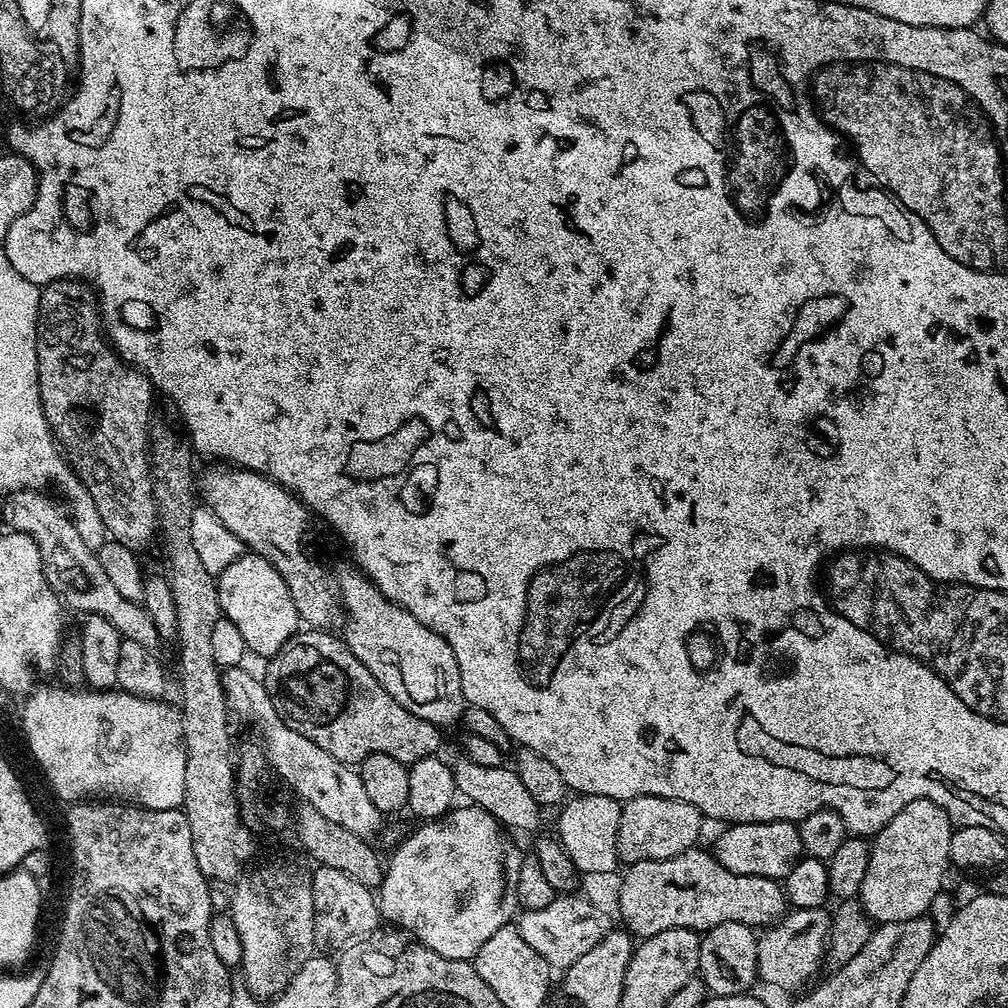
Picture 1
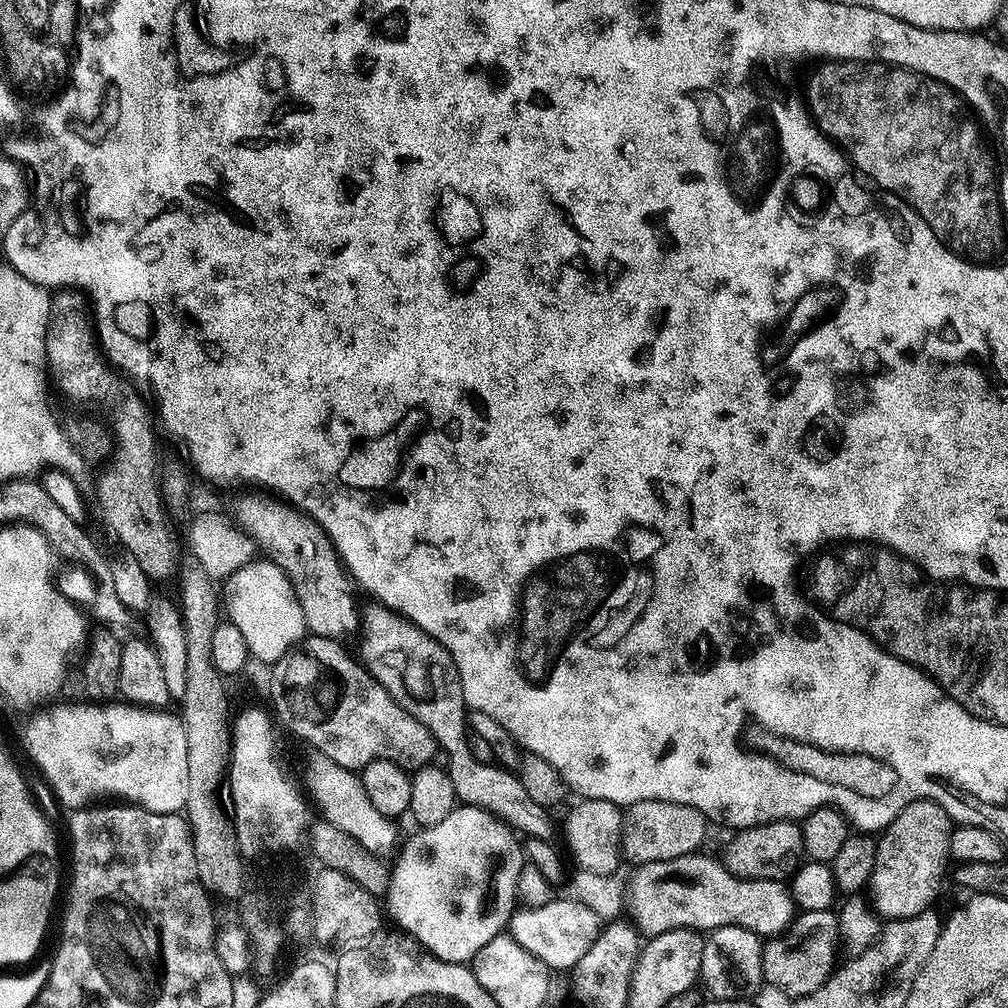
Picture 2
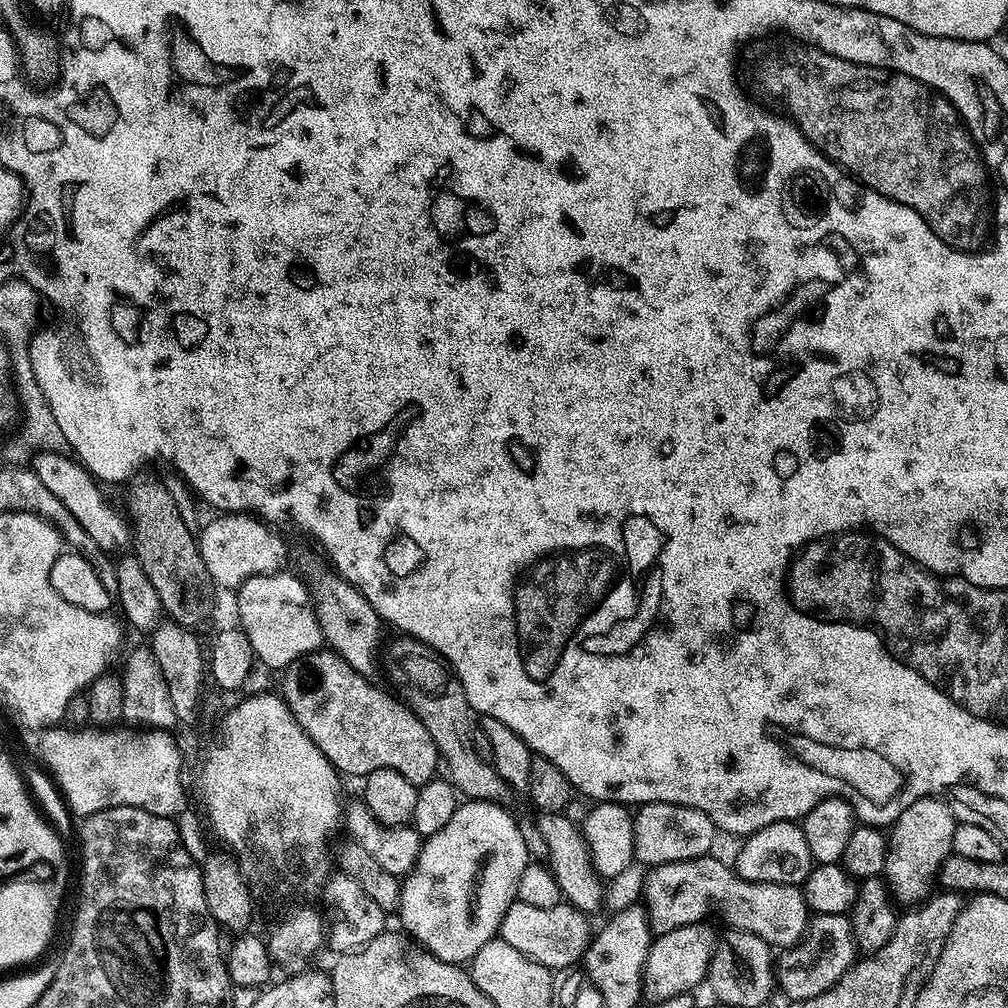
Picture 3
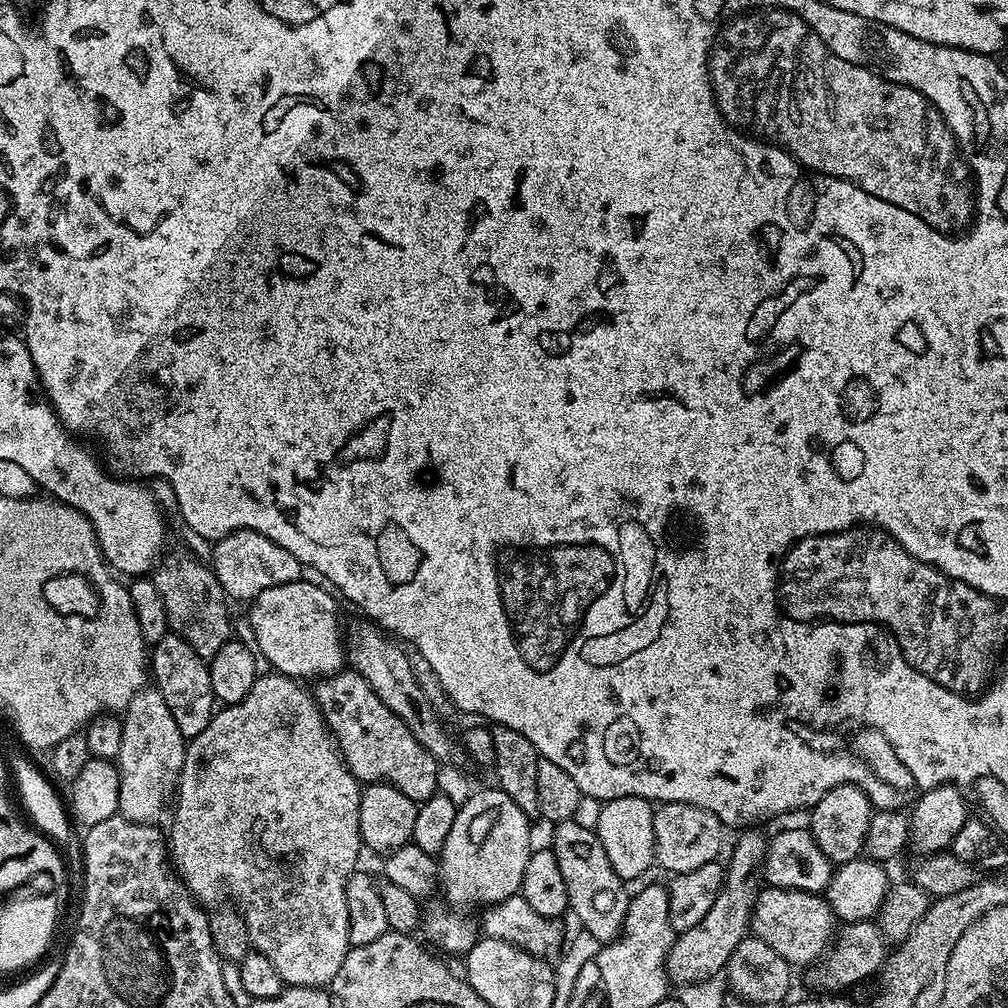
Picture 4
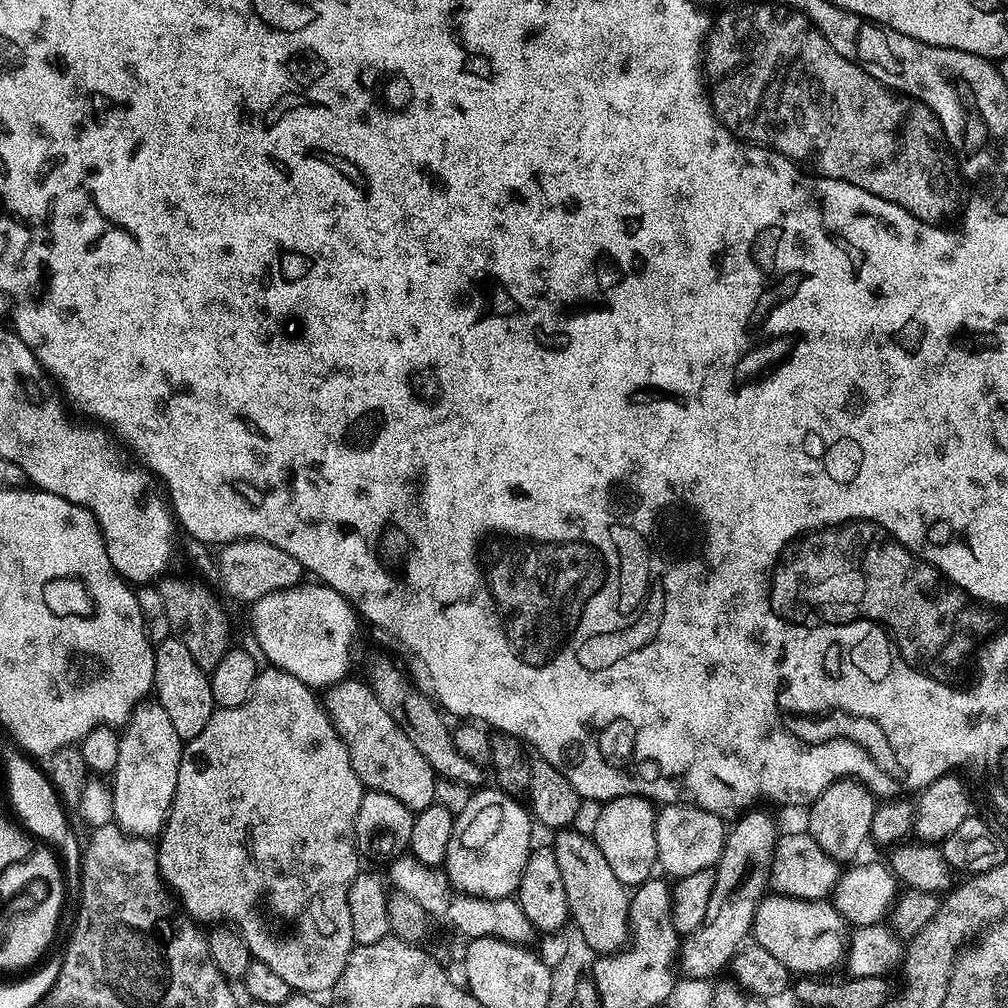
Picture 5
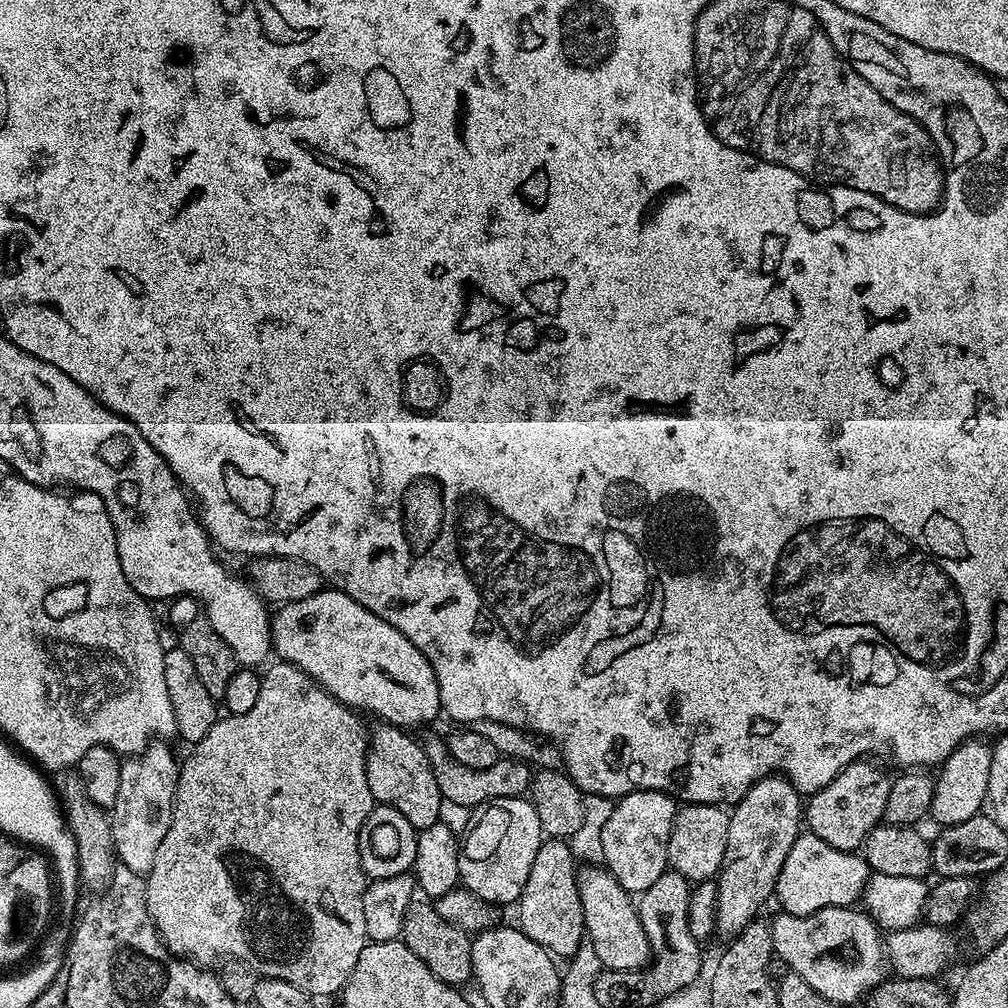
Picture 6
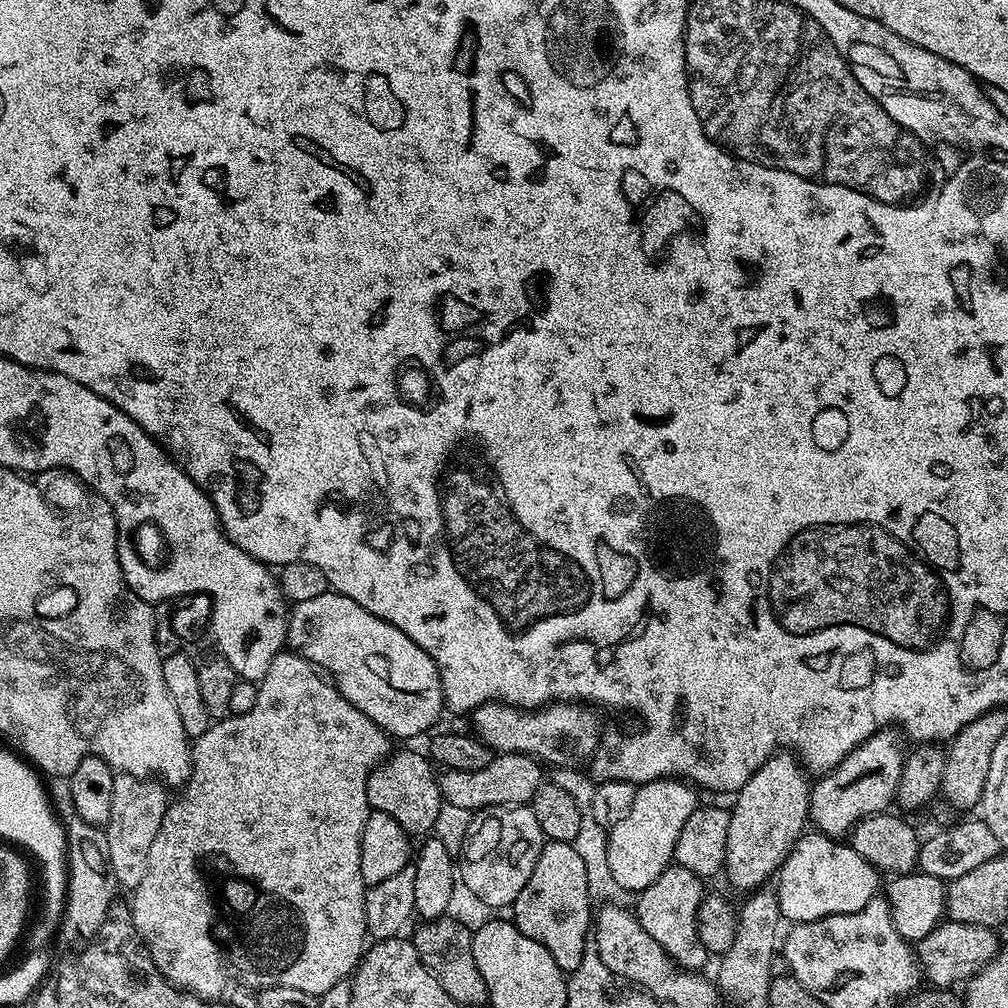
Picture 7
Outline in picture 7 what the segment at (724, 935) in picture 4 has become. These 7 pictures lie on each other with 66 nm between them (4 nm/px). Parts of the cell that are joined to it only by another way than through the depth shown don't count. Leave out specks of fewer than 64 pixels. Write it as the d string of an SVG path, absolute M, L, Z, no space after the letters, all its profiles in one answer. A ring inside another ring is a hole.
M780 750L769 756L746 786L735 793L736 805L731 805L730 830L726 834L724 868L729 882L741 894L767 885L779 873L792 847L805 835L809 823L807 778L799 759L787 750Z

